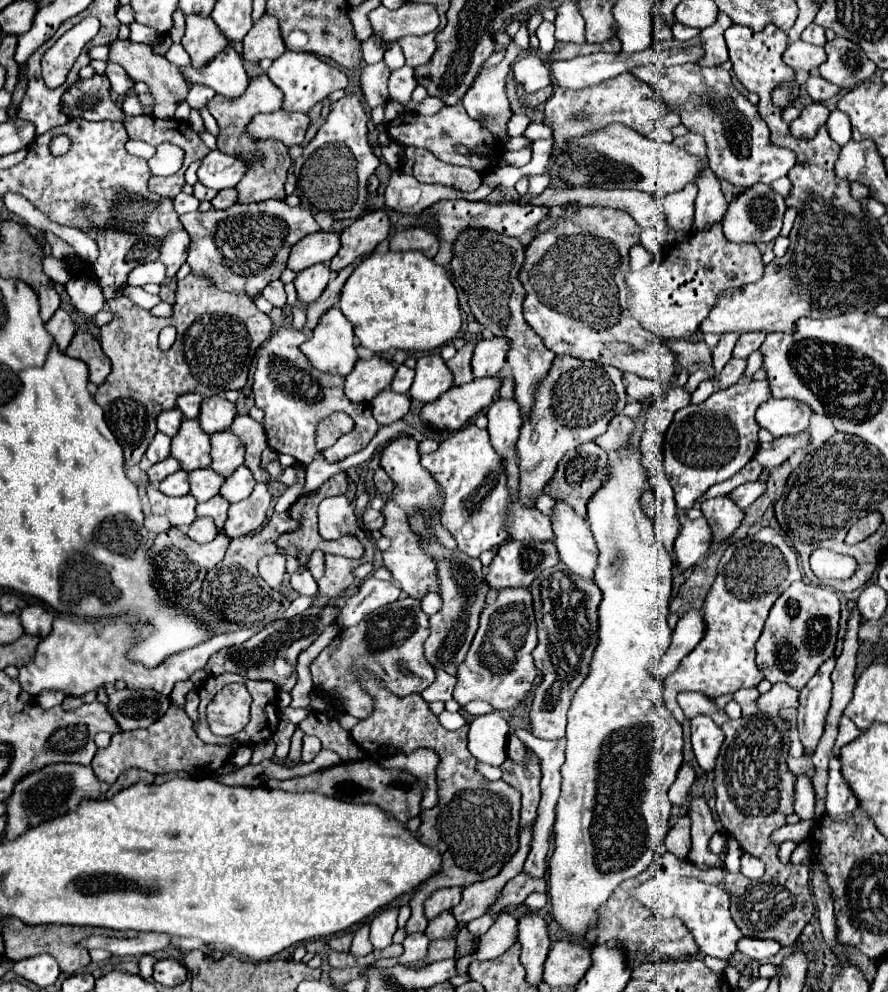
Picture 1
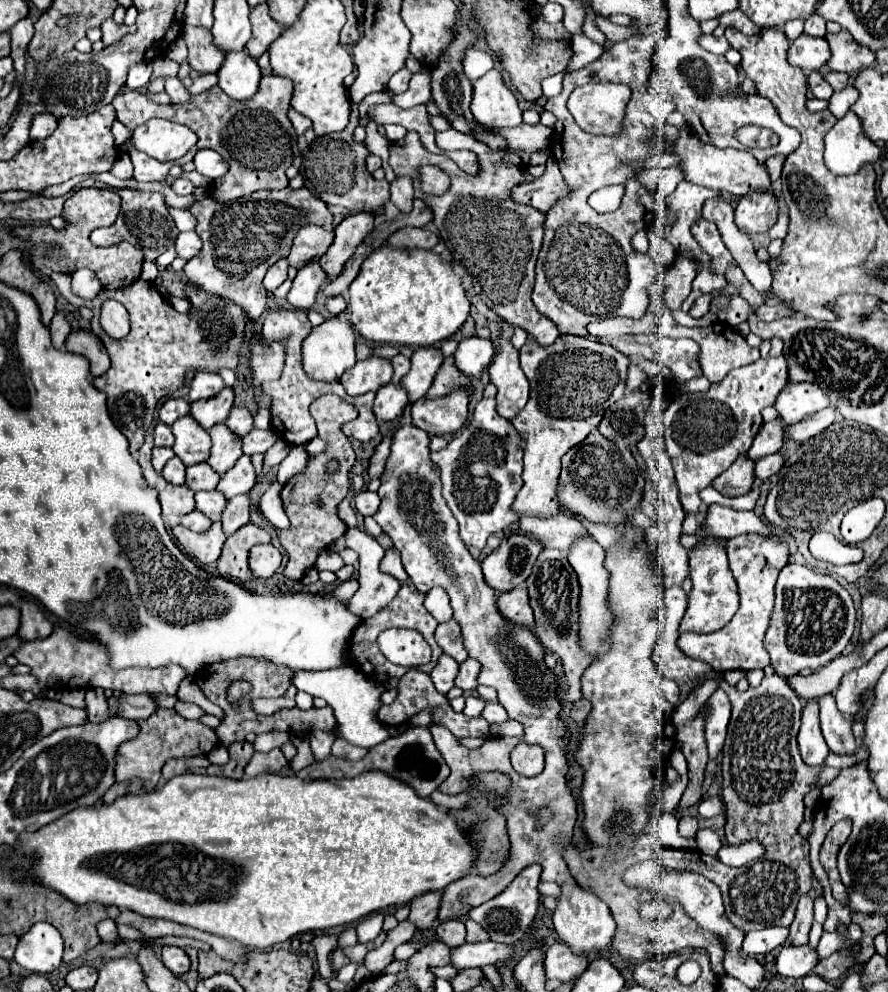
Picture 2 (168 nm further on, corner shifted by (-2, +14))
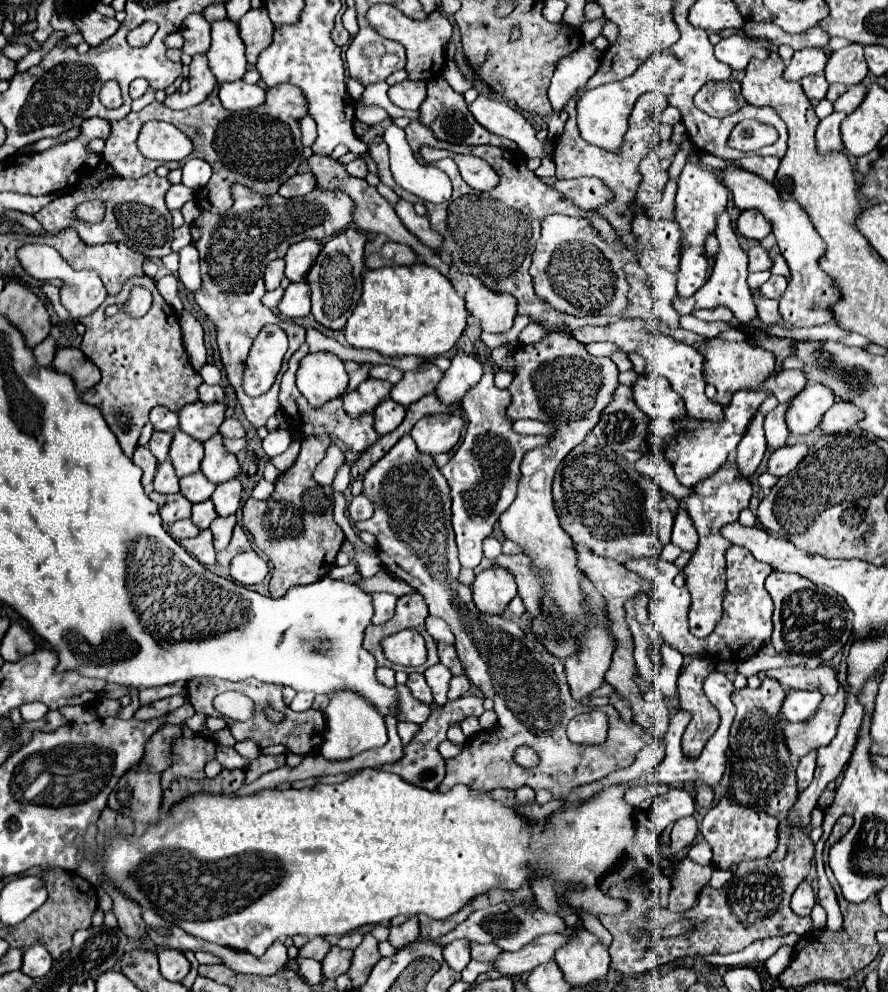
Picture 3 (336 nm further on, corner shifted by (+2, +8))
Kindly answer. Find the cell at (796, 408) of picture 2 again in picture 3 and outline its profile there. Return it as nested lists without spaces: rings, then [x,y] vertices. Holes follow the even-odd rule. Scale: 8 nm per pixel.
[[[809,382],[801,394],[789,402],[787,426],[793,434],[805,436],[819,428],[823,414],[835,404],[835,396],[819,382]]]

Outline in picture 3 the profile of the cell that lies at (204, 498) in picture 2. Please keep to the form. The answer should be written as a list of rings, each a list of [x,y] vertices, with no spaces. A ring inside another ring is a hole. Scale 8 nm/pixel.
[[[211,500],[193,504],[193,516],[191,516],[191,522],[193,522],[199,530],[209,528],[209,524],[211,524],[215,518],[217,518],[217,512],[215,512]]]

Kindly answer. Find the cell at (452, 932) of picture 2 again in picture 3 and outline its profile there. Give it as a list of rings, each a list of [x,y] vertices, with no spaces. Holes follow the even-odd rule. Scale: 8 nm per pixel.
[[[455,940],[451,944],[447,944],[443,948],[443,956],[445,956],[445,962],[455,970],[455,972],[461,972],[469,960],[471,960],[471,952],[469,952],[469,942],[465,940]]]

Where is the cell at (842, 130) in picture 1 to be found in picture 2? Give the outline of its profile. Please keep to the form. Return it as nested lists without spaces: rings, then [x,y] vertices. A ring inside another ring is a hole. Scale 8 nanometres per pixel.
[[[847,84],[843,90],[835,92],[829,98],[829,110],[833,112],[835,118],[843,118],[851,110],[851,106],[857,102],[857,96],[859,96],[857,90],[851,84]]]

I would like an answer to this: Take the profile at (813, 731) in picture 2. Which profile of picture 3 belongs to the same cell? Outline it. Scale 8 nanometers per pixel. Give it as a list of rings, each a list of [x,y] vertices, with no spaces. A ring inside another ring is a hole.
[[[811,752],[811,754],[807,754],[799,760],[799,766],[797,766],[797,792],[803,792],[811,784],[813,772],[815,772],[815,758],[817,758],[817,754]]]

